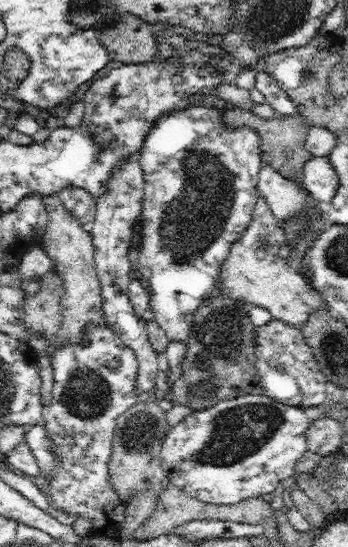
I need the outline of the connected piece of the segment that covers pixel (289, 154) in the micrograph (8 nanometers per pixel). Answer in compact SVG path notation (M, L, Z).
M234 108L223 110L223 120L227 127L242 125L254 129L261 136L260 155L263 164L272 167L282 177L296 183L302 190L306 190L304 182L302 182L302 175L304 175L304 165L310 162L313 155L305 145L309 127L298 113L295 116L276 115L274 119L261 119L258 115L254 115L252 111Z

